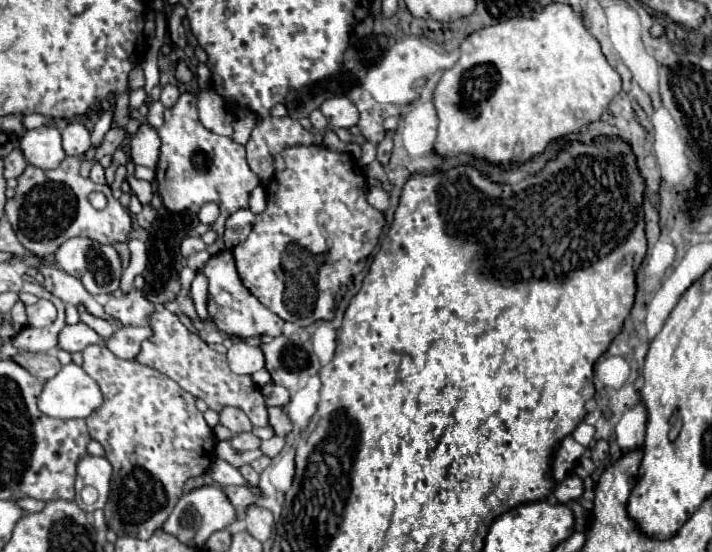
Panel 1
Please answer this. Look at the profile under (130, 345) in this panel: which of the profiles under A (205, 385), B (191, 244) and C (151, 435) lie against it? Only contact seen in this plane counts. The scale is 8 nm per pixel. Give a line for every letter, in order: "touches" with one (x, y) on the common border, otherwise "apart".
A: touches (143, 340)
B: apart
C: touches (115, 354)

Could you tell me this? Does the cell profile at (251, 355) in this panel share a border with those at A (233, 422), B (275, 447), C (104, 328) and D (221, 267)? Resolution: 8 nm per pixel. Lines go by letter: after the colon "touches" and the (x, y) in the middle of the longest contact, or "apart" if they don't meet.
A: apart
B: apart
C: apart
D: touches (241, 338)

